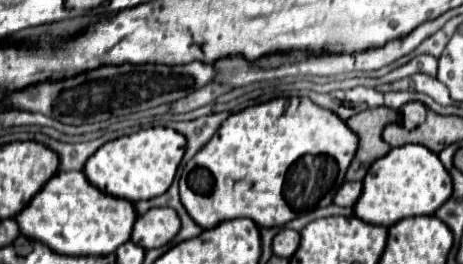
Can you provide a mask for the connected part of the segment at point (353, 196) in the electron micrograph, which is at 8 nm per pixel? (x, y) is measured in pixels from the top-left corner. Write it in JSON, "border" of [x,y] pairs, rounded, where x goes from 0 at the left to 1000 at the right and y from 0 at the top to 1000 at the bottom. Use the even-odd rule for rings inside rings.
{"border":[[[743,693],[721,746],[721,769],[734,784],[760,784],[782,731],[782,693]]]}

